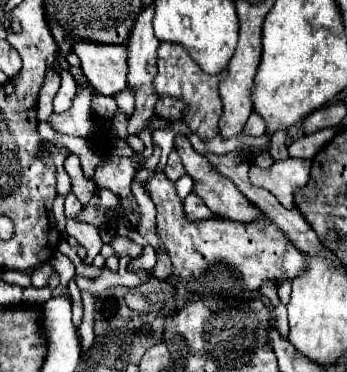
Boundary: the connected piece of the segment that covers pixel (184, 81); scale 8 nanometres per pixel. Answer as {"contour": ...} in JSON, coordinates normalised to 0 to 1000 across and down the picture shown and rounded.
{"contour":[[[461,113],[455,124],[455,199],[444,204],[444,242],[455,258],[490,258],[524,269],[536,280],[524,323],[548,344],[548,355],[571,360],[582,376],[611,376],[634,360],[628,323],[640,312],[640,269],[628,253],[628,226],[646,220],[657,204],[651,188],[628,199],[594,199],[536,140],[524,118]]]}

